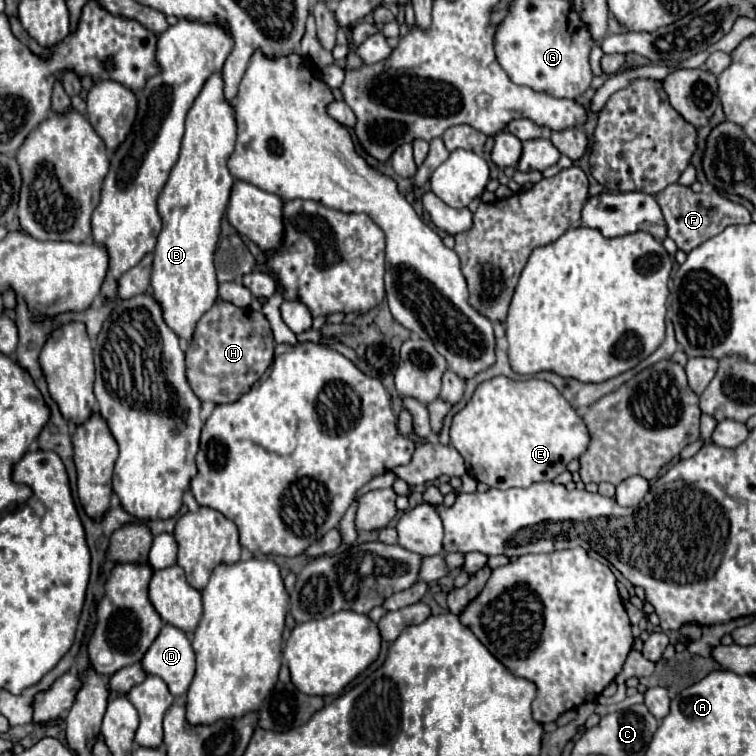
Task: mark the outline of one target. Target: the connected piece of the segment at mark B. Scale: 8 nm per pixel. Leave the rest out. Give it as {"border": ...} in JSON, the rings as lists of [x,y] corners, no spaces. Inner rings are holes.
{"border":[[[214,73],[190,107],[180,157],[158,197],[162,231],[154,249],[152,287],[154,297],[162,305],[166,325],[184,341],[190,341],[198,317],[202,317],[202,313],[206,313],[218,299],[214,249],[234,185],[234,177],[226,163],[236,141],[234,109],[224,99],[222,85],[220,73]]]}

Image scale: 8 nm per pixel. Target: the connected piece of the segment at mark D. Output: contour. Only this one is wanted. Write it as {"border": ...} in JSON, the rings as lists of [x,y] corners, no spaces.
{"border":[[[166,623],[156,641],[146,651],[142,665],[146,673],[162,677],[174,697],[184,695],[192,683],[196,669],[188,635],[182,629]]]}

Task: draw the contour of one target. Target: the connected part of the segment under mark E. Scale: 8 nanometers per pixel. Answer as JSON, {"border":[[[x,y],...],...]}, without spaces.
{"border":[[[494,377],[480,383],[468,405],[454,415],[450,441],[462,453],[466,469],[476,481],[510,489],[528,487],[536,481],[554,481],[572,459],[586,451],[590,433],[576,409],[552,383]]]}

